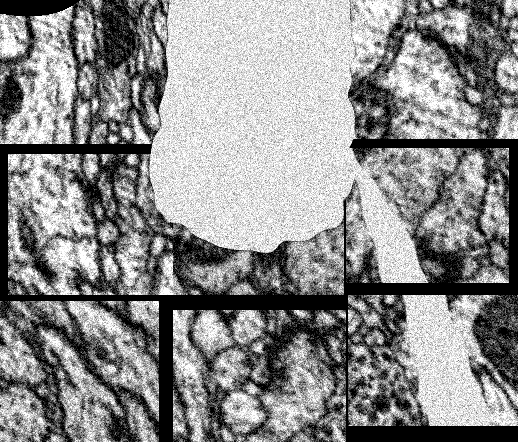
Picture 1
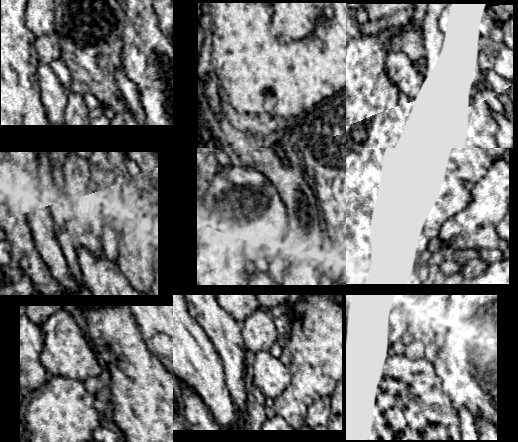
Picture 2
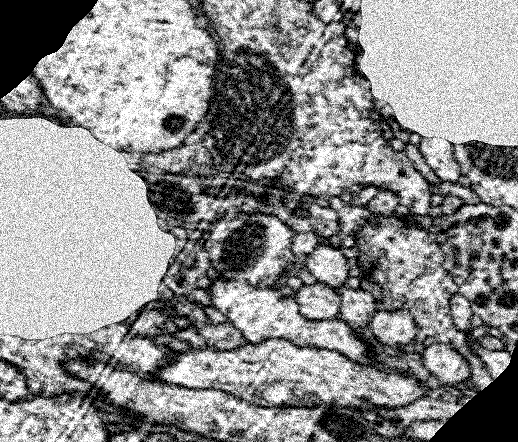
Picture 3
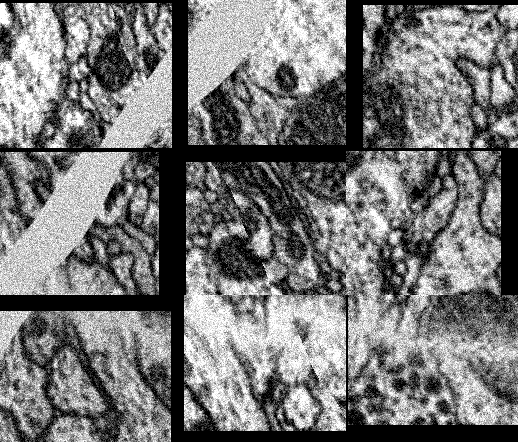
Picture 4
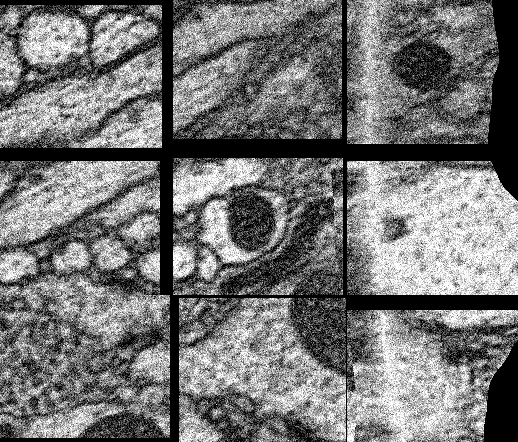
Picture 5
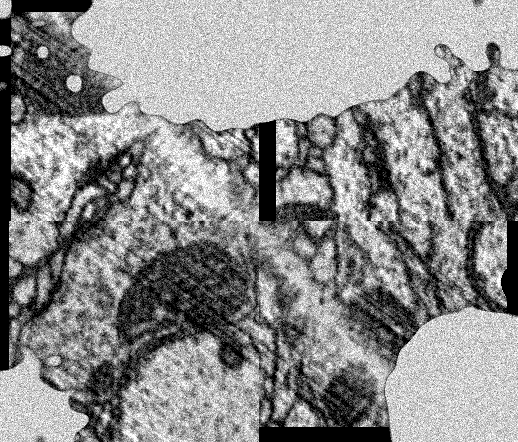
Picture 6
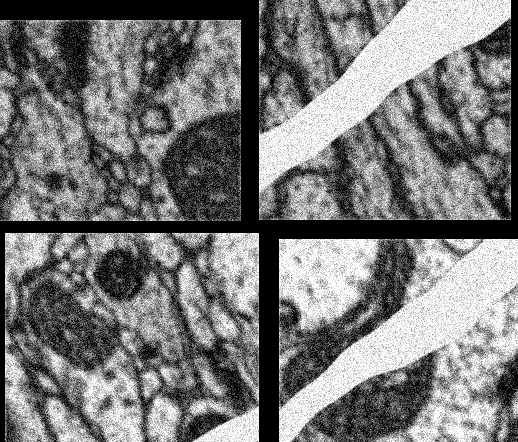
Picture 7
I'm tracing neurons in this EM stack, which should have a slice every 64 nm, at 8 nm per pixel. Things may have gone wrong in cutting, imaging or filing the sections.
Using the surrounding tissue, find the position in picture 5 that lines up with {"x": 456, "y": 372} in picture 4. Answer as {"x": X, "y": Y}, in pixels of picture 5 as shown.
{"x": 84, "y": 417}

